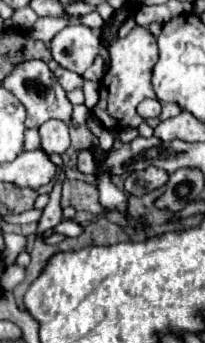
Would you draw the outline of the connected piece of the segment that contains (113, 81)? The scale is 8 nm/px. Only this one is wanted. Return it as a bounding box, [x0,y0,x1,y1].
[98,25,159,129]

